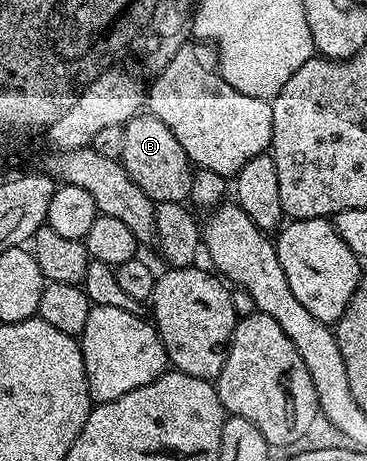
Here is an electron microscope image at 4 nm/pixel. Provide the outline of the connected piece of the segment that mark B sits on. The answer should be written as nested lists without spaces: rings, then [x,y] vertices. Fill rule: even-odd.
[[[141,111],[128,120],[124,126],[122,139],[122,155],[119,162],[134,181],[146,193],[152,202],[157,201],[188,201],[190,183],[194,166],[182,150],[178,139],[170,131],[166,123],[147,111]]]

